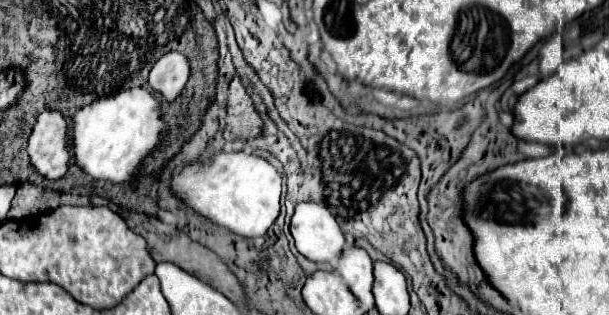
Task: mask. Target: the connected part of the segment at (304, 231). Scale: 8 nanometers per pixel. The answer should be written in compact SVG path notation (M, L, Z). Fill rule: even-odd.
M302 202L292 216L290 232L298 252L312 260L334 266L344 252L344 232L340 230L332 212L316 202Z

